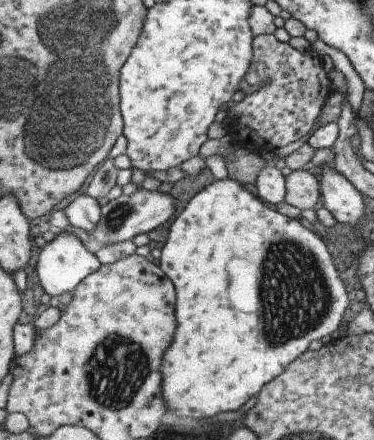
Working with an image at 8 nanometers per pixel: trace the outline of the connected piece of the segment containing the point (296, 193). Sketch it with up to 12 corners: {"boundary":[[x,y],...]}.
{"boundary":[[306,170],[284,177],[284,201],[298,210],[319,205],[317,178]]}

